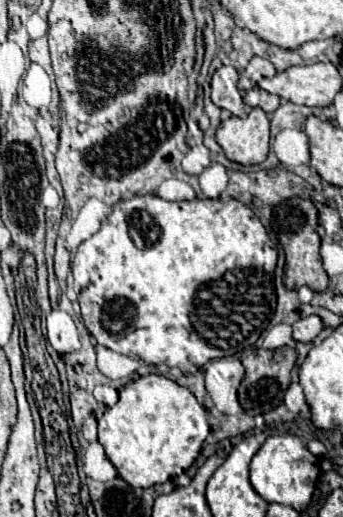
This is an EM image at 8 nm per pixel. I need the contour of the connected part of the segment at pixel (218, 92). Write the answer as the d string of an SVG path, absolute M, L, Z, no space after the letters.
M222 66L214 72L212 76L212 102L218 108L224 108L232 112L238 118L246 118L244 110L244 100L236 84L238 84L239 74L234 66Z

